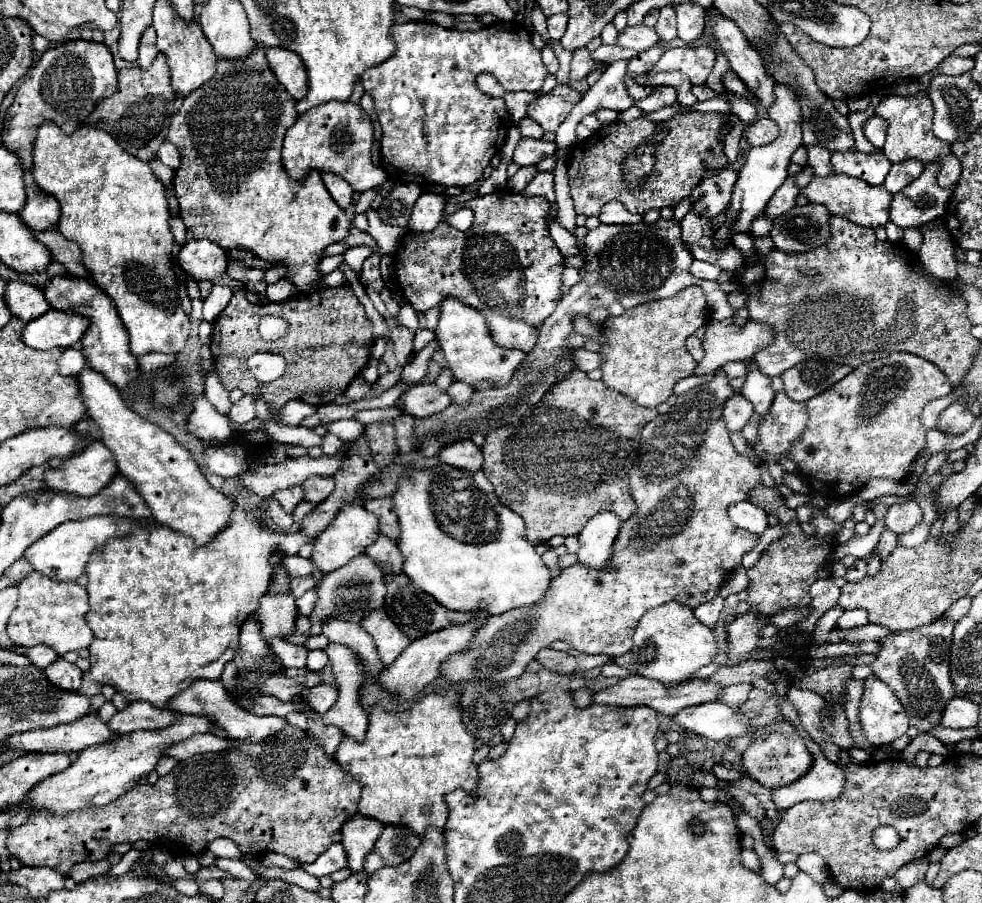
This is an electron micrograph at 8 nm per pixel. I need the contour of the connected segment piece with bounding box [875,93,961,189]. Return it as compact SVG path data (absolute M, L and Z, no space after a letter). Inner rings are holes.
M919 93L919 95L911 95L911 97L889 95L875 107L875 115L883 117L889 123L883 153L891 163L901 163L901 161L907 161L907 159L919 159L927 167L929 163L937 161L939 163L937 185L945 189L945 187L953 187L957 183L959 173L961 173L961 165L957 163L957 157L951 153L949 145L945 141L937 139L931 131L933 103L931 103L927 93Z

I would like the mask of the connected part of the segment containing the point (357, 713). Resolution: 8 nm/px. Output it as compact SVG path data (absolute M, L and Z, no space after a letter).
M329 643L325 653L329 655L329 661L333 665L333 673L335 673L335 681L339 685L339 699L335 701L335 705L331 707L331 711L327 711L321 721L325 725L335 725L339 727L347 737L355 739L355 741L363 741L365 739L365 731L367 731L367 713L359 703L359 687L363 683L363 667L357 659L357 655L353 655L353 651L349 651L349 647L341 647L339 643Z

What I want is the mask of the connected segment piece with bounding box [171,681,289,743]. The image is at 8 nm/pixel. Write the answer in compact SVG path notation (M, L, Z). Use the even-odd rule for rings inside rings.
M195 681L191 687L187 687L183 693L179 693L171 701L171 709L181 711L181 713L191 713L191 715L209 715L219 727L223 727L229 733L231 739L249 741L249 743L263 743L265 739L277 735L279 731L283 731L289 725L283 717L273 717L273 715L259 717L255 713L243 711L227 697L227 691L221 681Z

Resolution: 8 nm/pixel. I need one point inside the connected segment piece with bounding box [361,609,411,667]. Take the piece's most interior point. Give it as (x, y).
(390, 642)

